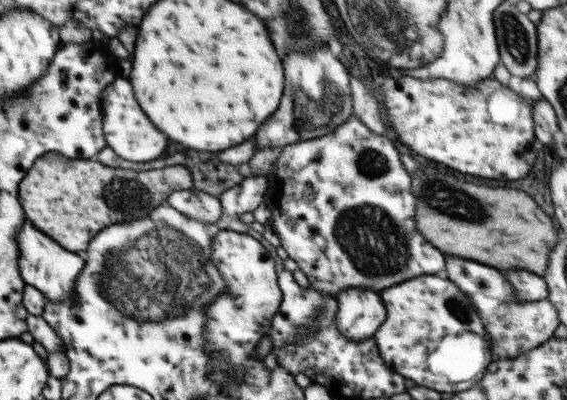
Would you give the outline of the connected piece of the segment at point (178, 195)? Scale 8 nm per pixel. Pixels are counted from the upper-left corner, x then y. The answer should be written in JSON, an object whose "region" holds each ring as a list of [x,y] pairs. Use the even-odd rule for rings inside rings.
{"region":[[[195,188],[173,191],[166,202],[175,210],[199,221],[212,223],[221,217],[219,199]]]}

